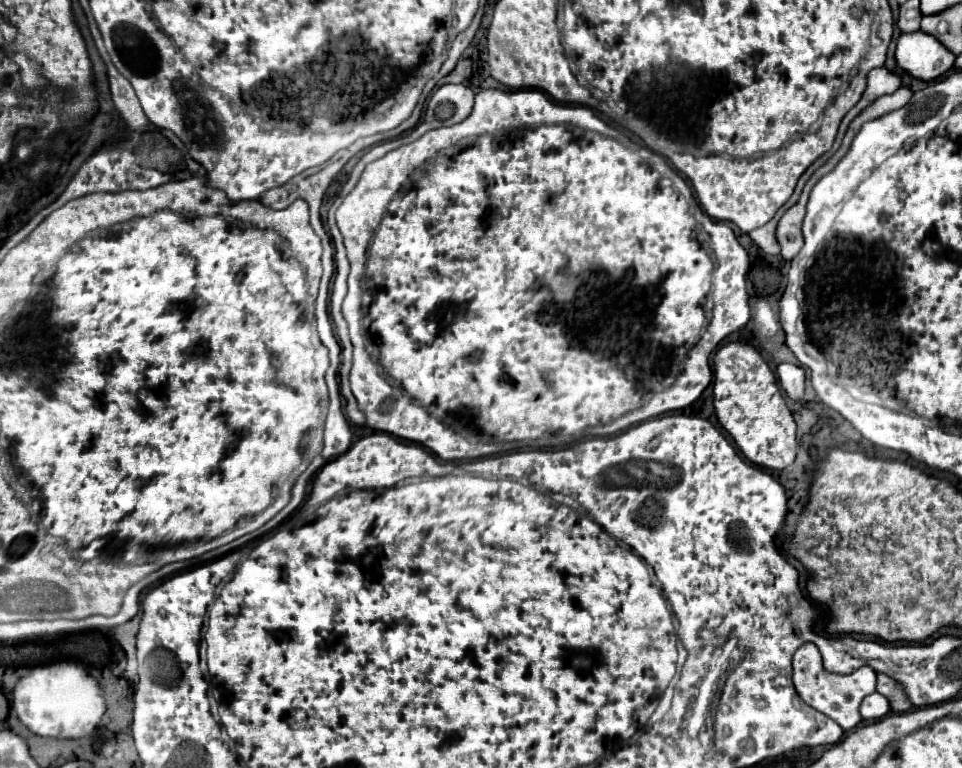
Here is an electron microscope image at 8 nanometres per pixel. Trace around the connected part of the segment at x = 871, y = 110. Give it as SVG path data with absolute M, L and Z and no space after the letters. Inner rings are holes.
M900 87L896 93L886 95L886 97L880 97L878 101L874 101L872 105L868 105L868 107L850 123L848 133L846 133L846 137L844 137L844 141L842 141L842 147L840 147L840 149L836 151L836 155L826 163L826 167L824 167L822 171L818 171L818 175L822 175L822 173L826 173L828 169L832 169L832 167L846 155L846 151L850 149L850 143L852 143L852 139L856 137L856 133L860 131L862 123L872 121L872 119L878 119L878 117L882 117L882 115L886 115L886 113L890 113L890 111L894 111L894 109L904 107L904 105L910 101L910 97L912 97L912 89L910 89L910 87Z

